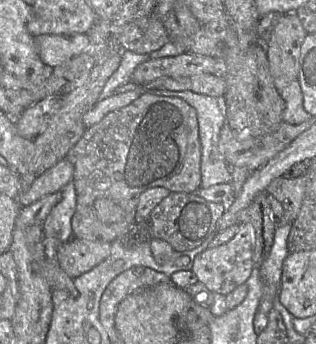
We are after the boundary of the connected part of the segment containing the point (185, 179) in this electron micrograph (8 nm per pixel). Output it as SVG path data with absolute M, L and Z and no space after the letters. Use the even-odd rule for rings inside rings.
M149 91L87 128L66 157L74 165L73 181L77 196L72 217L73 237L100 242L118 239L136 222L139 196L150 188L196 193L201 187L198 129L196 110L186 101ZM99 198L109 198L118 203L125 212L125 218L112 224L101 222L94 210L94 202Z

